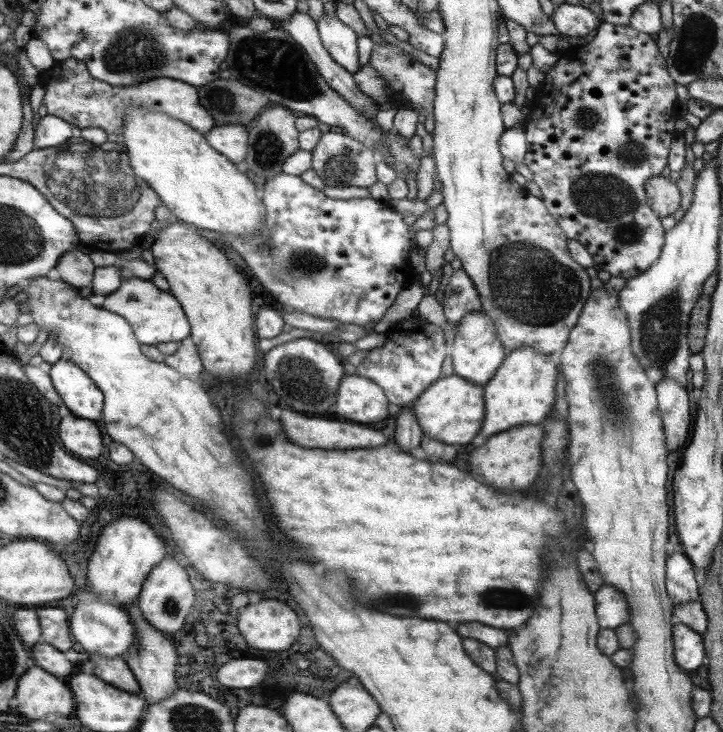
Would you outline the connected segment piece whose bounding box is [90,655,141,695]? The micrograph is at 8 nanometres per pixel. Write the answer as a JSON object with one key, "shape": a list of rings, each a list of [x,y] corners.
{"shape":[[[91,655],[91,658],[92,662],[96,664],[96,668],[90,668],[90,670],[99,679],[102,678],[106,682],[112,682],[119,690],[136,695],[141,693],[141,685],[124,657]]]}

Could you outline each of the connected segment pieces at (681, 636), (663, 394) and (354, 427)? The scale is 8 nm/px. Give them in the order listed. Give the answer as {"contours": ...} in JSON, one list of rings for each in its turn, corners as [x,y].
{"contours":[[[[678,622],[674,628],[673,642],[678,642],[678,662],[682,662],[683,671],[696,671],[704,662],[704,645],[698,631]]],[[[674,378],[658,382],[658,410],[664,424],[664,434],[670,452],[678,450],[690,438],[690,395],[687,387]]],[[[284,410],[282,426],[290,430],[290,438],[298,442],[298,446],[314,446],[322,450],[350,450],[350,448],[380,448],[388,442],[388,438],[372,428],[364,428],[360,424],[350,422],[334,422],[324,418],[306,418],[298,412]]]]}

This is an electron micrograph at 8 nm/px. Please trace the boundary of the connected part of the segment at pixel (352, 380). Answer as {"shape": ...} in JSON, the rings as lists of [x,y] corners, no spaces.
{"shape":[[[354,374],[342,382],[342,398],[338,398],[336,410],[340,418],[370,424],[388,418],[388,399],[384,388]]]}

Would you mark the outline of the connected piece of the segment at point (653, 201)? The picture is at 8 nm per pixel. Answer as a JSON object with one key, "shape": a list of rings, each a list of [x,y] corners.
{"shape":[[[662,175],[652,176],[646,184],[646,190],[650,206],[662,218],[673,215],[681,206],[680,188],[672,179]]]}

